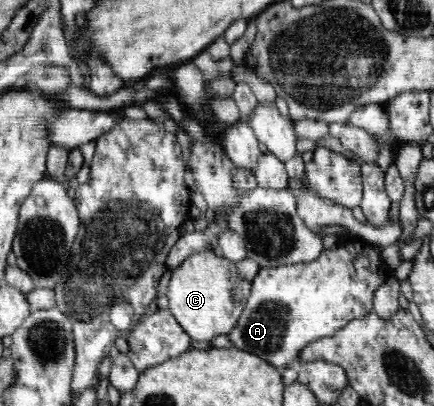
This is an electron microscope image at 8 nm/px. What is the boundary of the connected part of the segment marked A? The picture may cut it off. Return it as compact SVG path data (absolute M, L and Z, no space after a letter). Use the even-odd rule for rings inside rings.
M353 235L334 248L324 249L313 261L260 268L250 283L248 302L229 335L231 343L241 351L265 359L281 372L286 367L297 369L303 363L303 349L307 345L321 337L335 336L349 321L372 311L374 293L388 280L390 272L371 245L371 242Z

